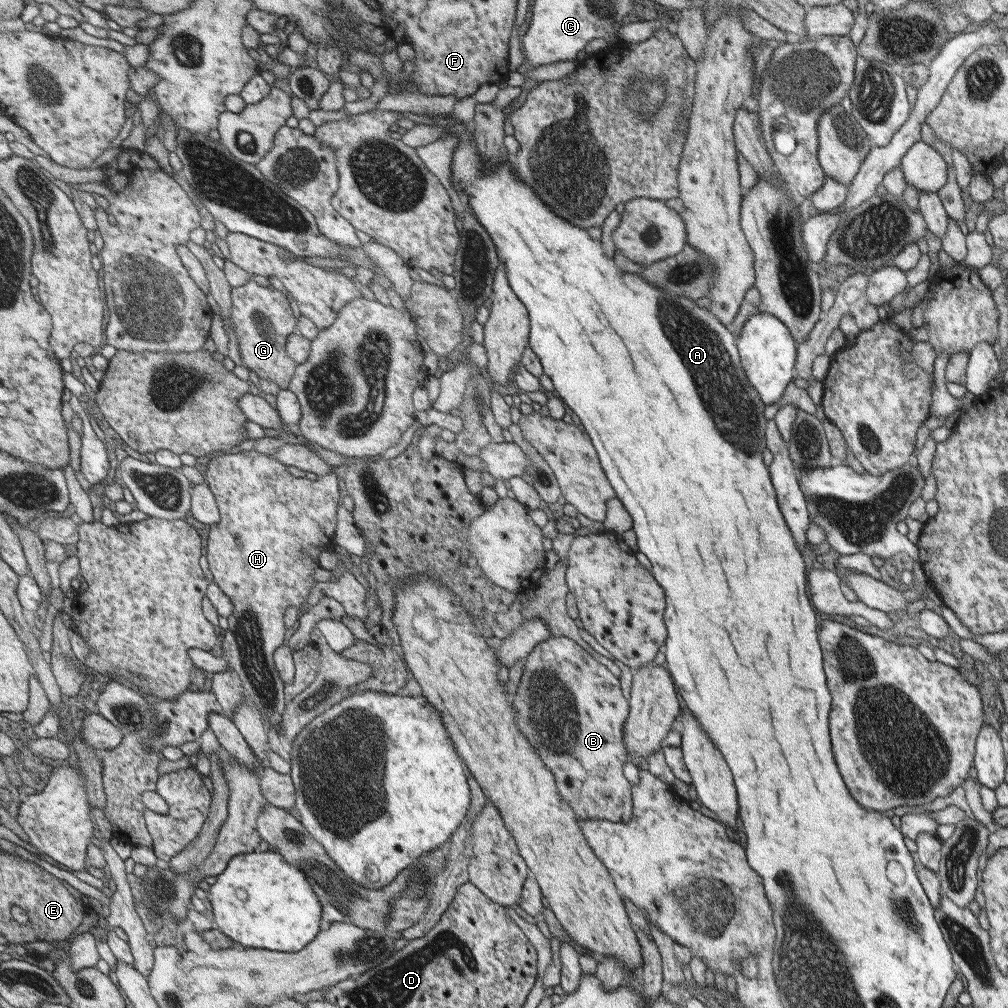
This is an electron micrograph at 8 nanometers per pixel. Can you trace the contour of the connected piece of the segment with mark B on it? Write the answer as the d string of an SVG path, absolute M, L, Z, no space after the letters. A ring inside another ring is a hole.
M550 636L537 644L524 660L519 685L510 702L520 730L529 734L529 742L541 750L541 758L549 762L553 776L557 774L557 788L561 790L561 796L569 802L577 818L626 823L631 817L632 800L629 798L629 782L621 774L623 762L627 760L622 734L627 718L627 700L621 696L617 678L566 636Z

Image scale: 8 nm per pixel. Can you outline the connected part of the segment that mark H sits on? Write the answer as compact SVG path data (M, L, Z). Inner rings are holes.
M257 450L240 451L236 454L221 454L218 457L208 459L206 469L206 482L215 493L218 507L220 508L221 521L212 524L208 536L208 544L206 546L206 557L210 566L210 572L214 576L214 582L231 598L234 605L234 613L228 617L228 628L223 632L222 646L223 656L228 659L230 666L237 670L237 674L243 680L244 692L247 699L263 714L263 720L268 726L273 726L278 733L281 731L281 724L284 722L284 714L289 704L289 699L285 696L285 686L287 685L281 678L274 661L275 651L284 644L290 635L290 630L285 625L285 613L291 606L298 608L303 602L308 601L311 588L316 584L315 578L311 578L313 570L319 566L319 554L329 546L329 542L333 543L335 535L337 535L337 506L341 502L341 490L339 490L339 478L337 474L329 473L320 475L315 480L309 480L305 477L293 476L287 472L287 465L281 460L277 460L276 455L267 455L257 452Z

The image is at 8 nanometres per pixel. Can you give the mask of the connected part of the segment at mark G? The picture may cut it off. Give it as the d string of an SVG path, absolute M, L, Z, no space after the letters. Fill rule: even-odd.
M252 280L240 287L232 287L232 302L231 317L235 323L233 328L243 367L247 367L261 378L271 379L281 389L288 389L293 375L297 375L297 368L300 366L289 357L289 354L286 354L287 350L285 350L289 335L299 330L299 320L293 313L296 303L287 294L273 289L273 286L259 286ZM266 318L269 322L264 322L263 319ZM269 323L272 327L270 330Z

